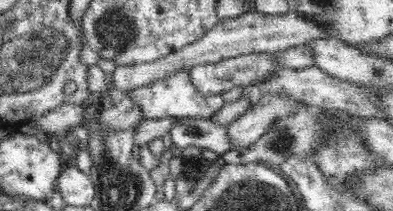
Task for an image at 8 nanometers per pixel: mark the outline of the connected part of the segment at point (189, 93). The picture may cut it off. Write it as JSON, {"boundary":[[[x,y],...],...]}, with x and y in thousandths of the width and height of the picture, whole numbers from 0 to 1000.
{"boundary":[[[458,327],[448,351],[415,370],[410,384],[389,389],[382,408],[366,408],[326,436],[326,464],[333,464],[344,512],[359,526],[359,550],[369,569],[397,564],[463,564],[471,555],[496,555],[509,564],[532,564],[552,521],[570,507],[573,488],[590,488],[618,460],[616,412],[595,417],[570,445],[562,464],[532,469],[524,450],[499,431],[499,417],[483,398],[481,327]]]}

